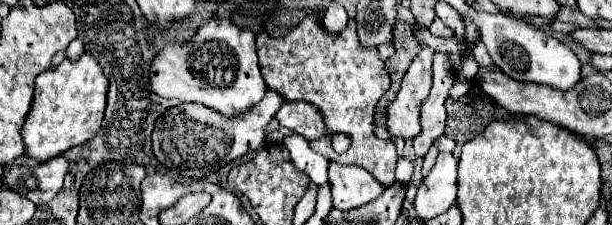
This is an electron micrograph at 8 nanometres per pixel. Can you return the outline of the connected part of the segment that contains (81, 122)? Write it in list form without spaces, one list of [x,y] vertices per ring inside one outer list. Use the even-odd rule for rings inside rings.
[[[82,54],[78,62],[64,60],[54,70],[42,72],[36,78],[32,108],[22,126],[24,156],[36,162],[44,162],[94,138],[104,118],[106,90],[108,80],[90,54]]]

